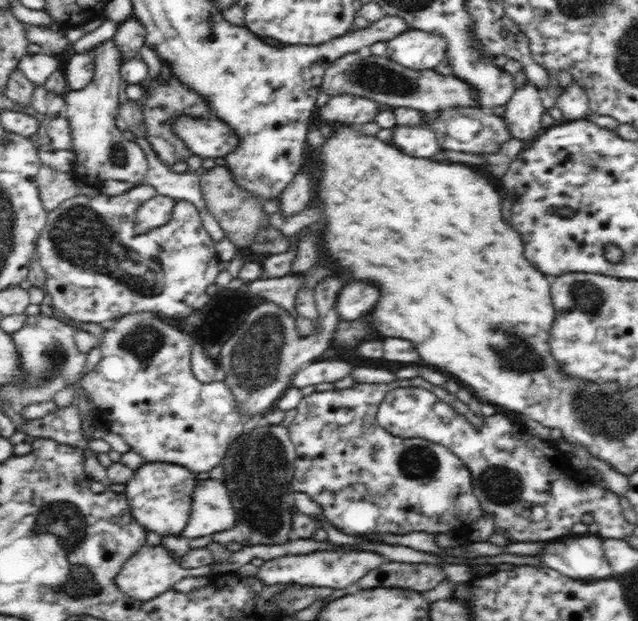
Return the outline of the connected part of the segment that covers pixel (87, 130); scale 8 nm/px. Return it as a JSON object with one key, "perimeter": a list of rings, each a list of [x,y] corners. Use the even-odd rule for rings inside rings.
{"perimeter":[[[113,38],[90,47],[94,58],[94,77],[80,91],[70,91],[64,96],[66,106],[61,116],[67,117],[71,125],[71,151],[75,153],[74,172],[85,184],[98,186],[104,180],[117,180],[137,186],[149,165],[147,154],[137,141],[125,138],[115,125],[115,116],[119,114],[118,94],[121,90],[120,73],[121,49]]]}

